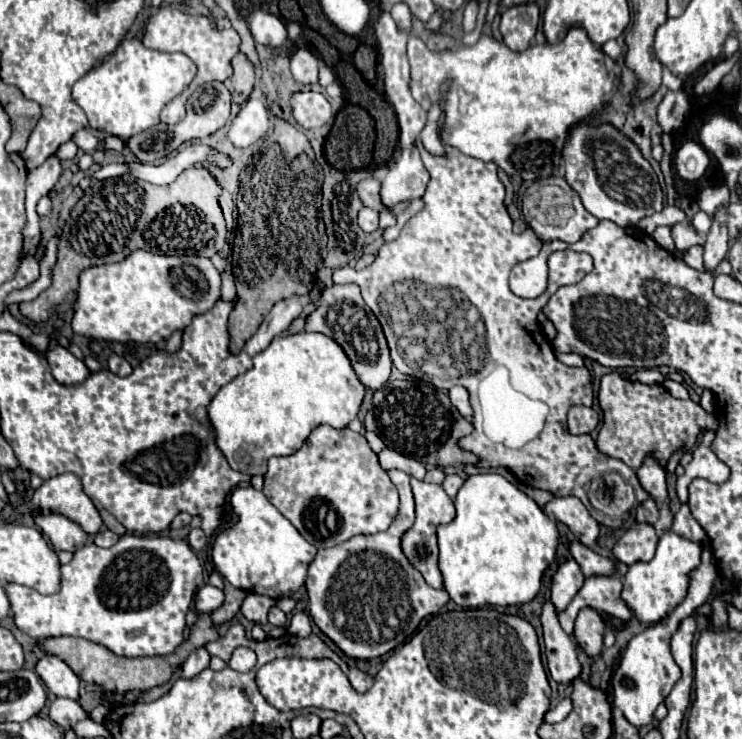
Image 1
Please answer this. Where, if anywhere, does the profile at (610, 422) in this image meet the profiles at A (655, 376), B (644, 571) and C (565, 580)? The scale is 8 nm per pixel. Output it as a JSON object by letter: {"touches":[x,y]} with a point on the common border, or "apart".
{"A":{"touches":[642,382]},"B":"apart","C":"apart"}

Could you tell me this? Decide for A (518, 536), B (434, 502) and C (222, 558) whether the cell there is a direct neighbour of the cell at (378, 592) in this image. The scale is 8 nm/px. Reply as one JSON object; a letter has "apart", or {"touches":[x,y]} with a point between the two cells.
{"A":{"touches":[447,592]},"B":{"touches":[406,532]},"C":{"touches":[309,565]}}

